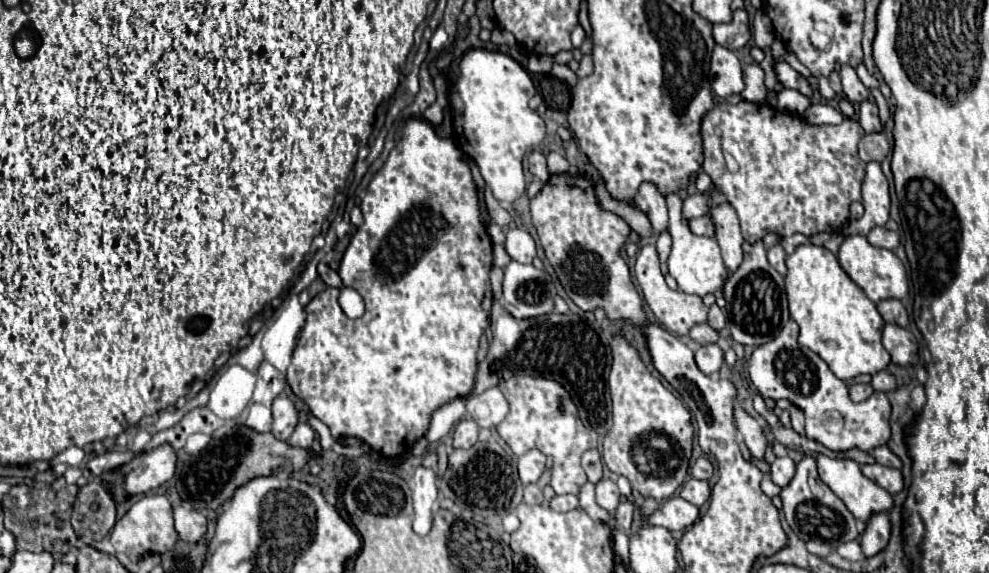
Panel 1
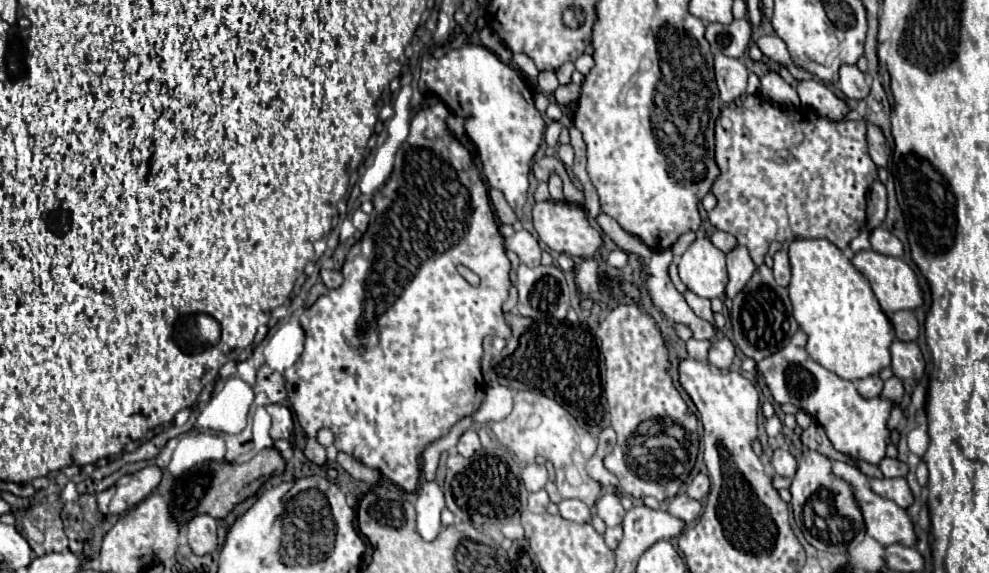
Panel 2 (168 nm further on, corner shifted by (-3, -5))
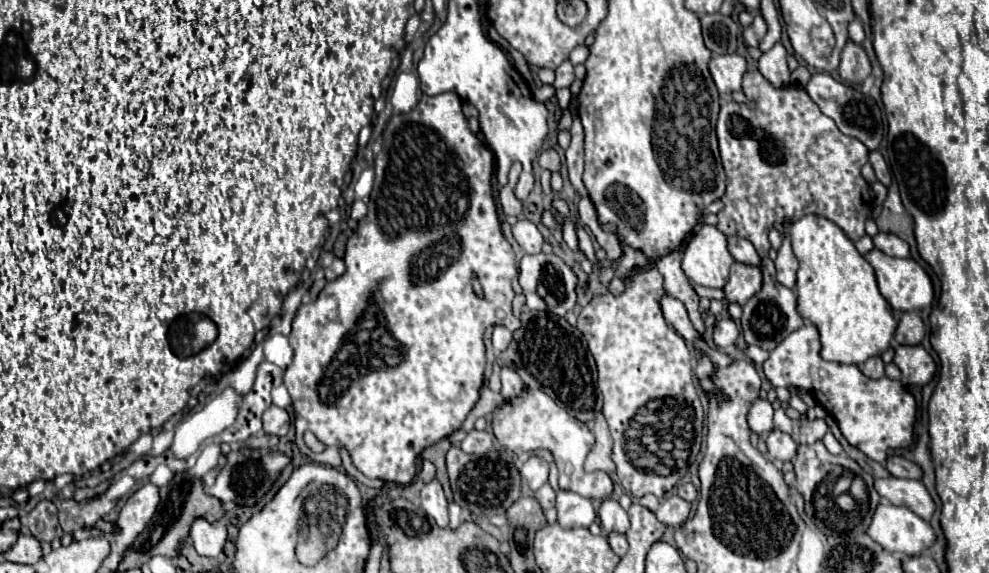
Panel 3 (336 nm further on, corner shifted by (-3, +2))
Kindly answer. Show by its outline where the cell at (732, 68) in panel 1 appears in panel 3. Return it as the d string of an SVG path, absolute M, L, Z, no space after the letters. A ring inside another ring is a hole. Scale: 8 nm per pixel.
M738 53L718 55L710 59L712 79L720 93L734 93L742 89L742 77L746 73L746 59Z

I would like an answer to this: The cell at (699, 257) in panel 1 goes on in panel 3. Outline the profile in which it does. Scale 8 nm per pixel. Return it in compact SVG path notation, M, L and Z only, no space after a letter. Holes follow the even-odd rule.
M704 225L682 255L686 277L696 285L714 289L726 285L732 263L734 259L726 249L726 235L722 235L714 225Z

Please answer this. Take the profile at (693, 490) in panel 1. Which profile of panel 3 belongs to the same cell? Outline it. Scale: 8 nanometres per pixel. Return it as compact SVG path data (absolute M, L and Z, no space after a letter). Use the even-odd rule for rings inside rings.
M678 495L664 499L656 511L656 517L668 527L682 525L688 519L688 515L690 515L690 503Z

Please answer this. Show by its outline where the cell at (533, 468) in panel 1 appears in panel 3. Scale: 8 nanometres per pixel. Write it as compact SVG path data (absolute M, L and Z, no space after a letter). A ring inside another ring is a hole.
M530 457L522 467L522 477L530 489L540 489L548 481L548 463L540 457Z

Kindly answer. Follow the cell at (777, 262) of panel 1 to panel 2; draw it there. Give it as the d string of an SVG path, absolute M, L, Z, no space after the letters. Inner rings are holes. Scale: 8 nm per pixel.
M780 250L774 256L774 278L780 286L788 286L790 282L790 260L786 250Z

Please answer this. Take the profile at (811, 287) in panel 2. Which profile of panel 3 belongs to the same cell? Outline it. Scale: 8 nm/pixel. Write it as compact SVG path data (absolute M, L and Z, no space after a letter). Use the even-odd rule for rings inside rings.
M804 215L802 219L794 221L790 227L790 241L796 259L800 263L798 281L796 281L798 313L816 325L822 343L820 357L842 365L862 365L866 359L882 355L892 345L896 319L892 315L890 305L878 291L872 265L856 251L854 243L844 235L844 231L836 223L828 221L826 217Z

